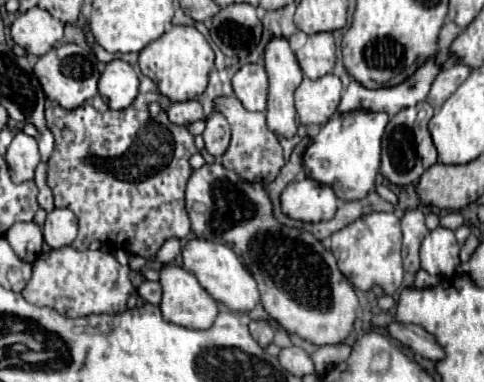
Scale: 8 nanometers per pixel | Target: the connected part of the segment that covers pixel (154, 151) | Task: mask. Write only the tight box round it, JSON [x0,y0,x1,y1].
[45,93,197,259]

